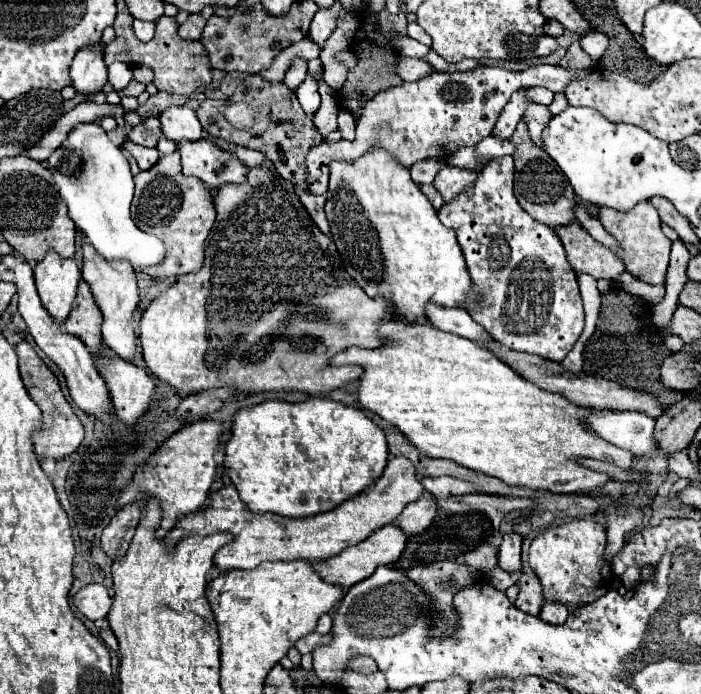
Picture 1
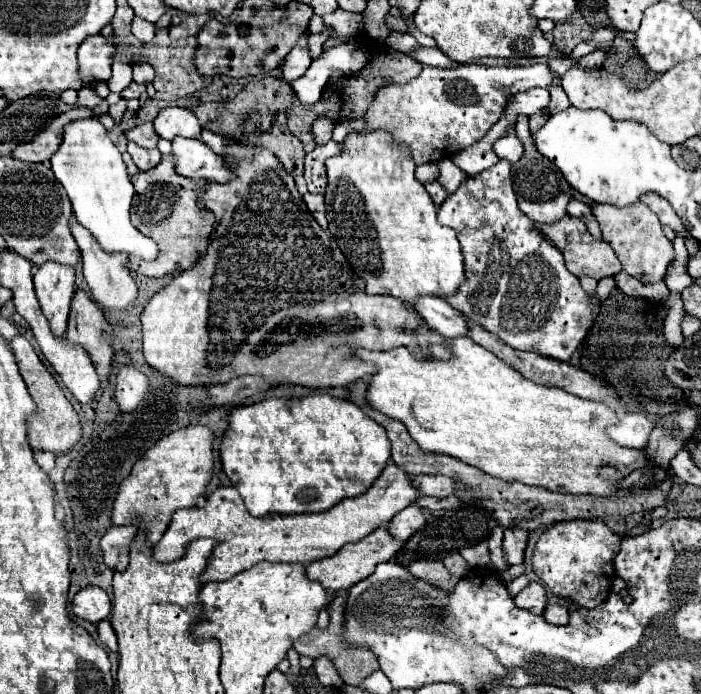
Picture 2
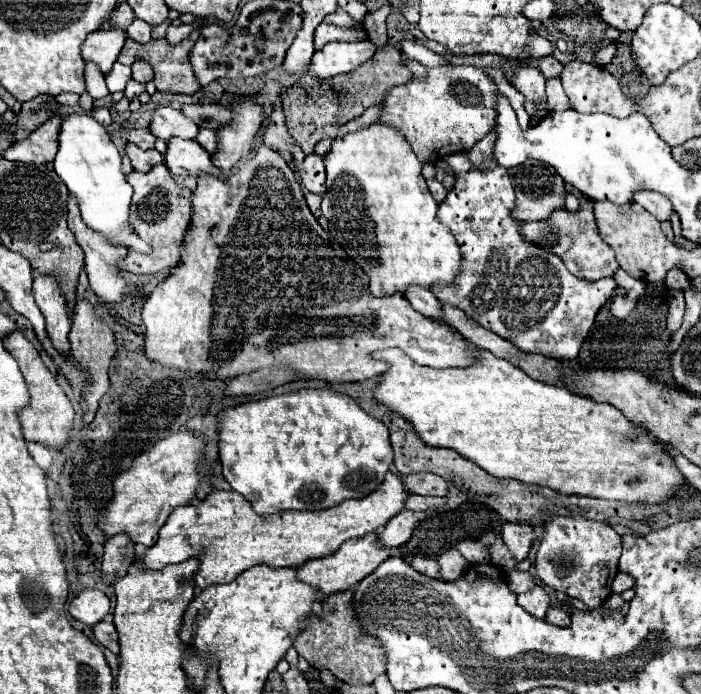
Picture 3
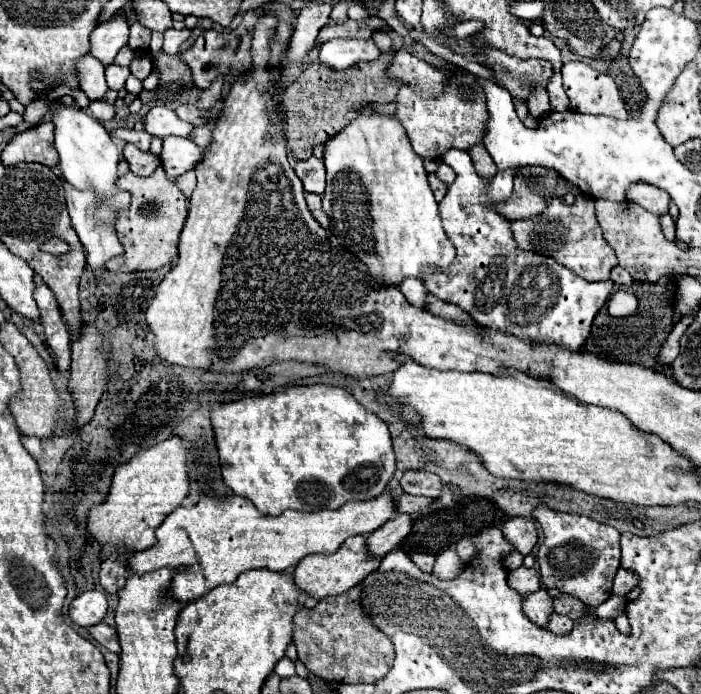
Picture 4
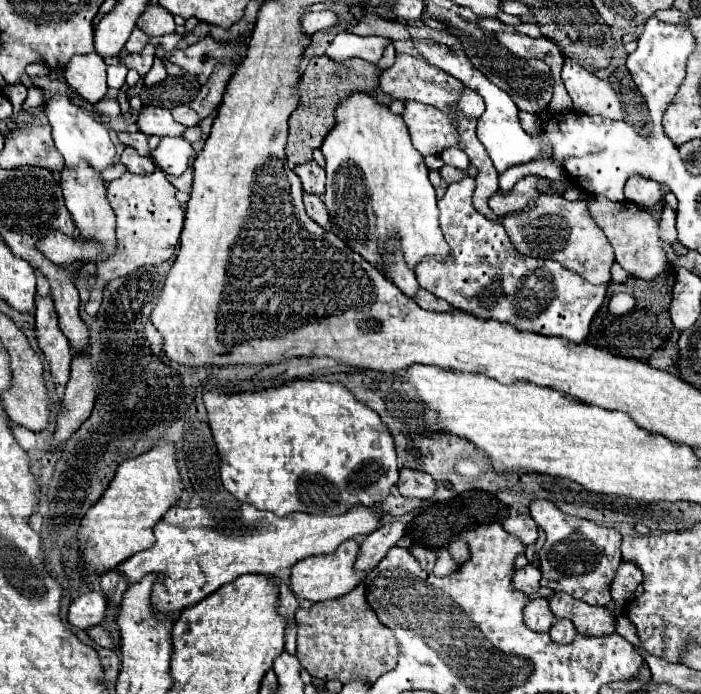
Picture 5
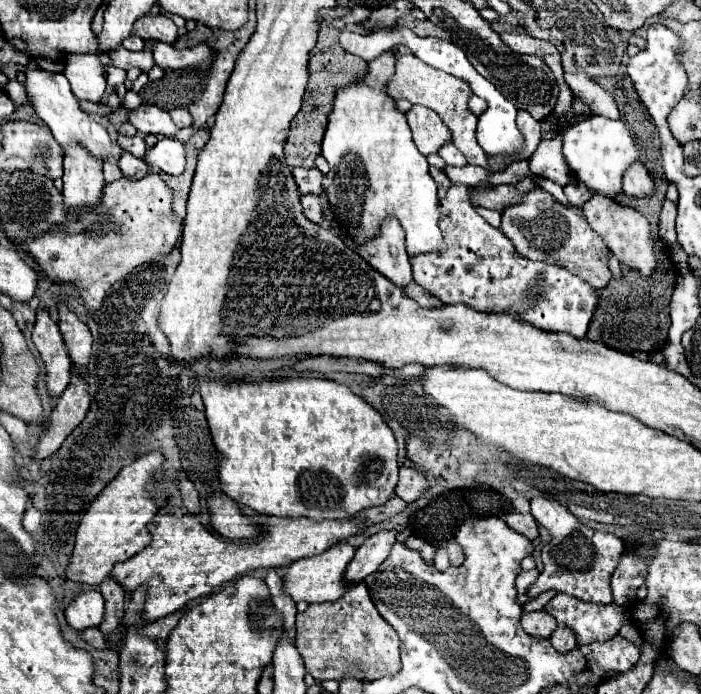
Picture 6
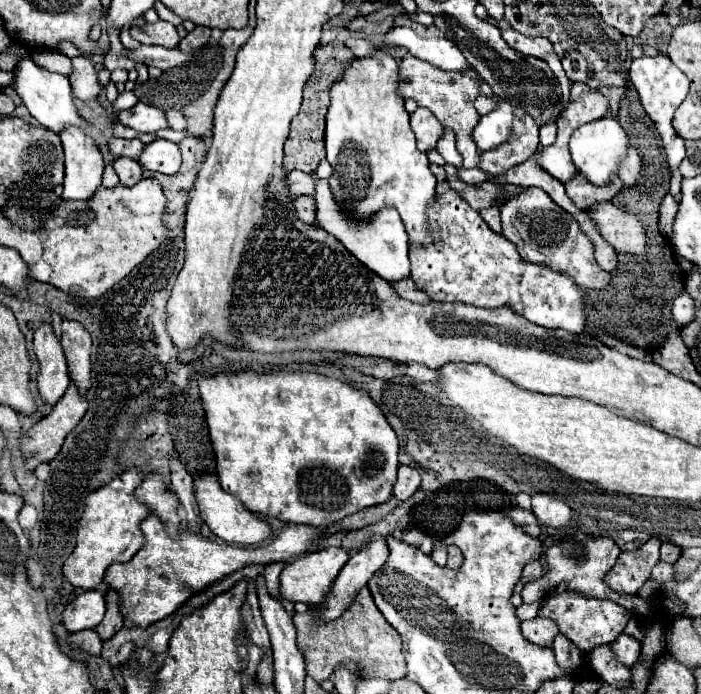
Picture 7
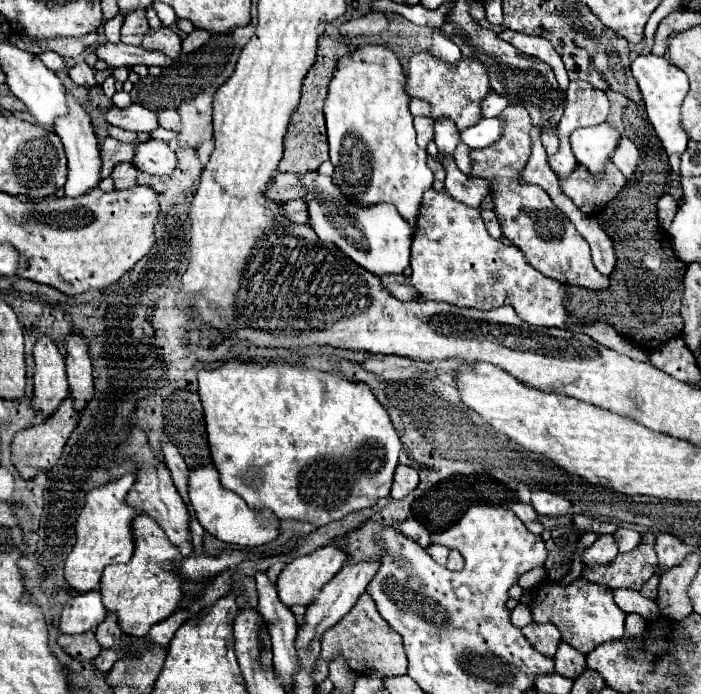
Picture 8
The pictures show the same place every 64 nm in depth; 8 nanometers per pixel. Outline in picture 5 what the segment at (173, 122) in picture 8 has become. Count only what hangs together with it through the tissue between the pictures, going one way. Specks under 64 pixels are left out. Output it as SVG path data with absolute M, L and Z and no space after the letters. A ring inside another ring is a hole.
M186 104L176 106L176 108L172 110L172 116L174 116L176 122L180 122L180 124L184 124L184 126L198 126L200 120L202 120L202 118L200 118L190 106L186 106Z

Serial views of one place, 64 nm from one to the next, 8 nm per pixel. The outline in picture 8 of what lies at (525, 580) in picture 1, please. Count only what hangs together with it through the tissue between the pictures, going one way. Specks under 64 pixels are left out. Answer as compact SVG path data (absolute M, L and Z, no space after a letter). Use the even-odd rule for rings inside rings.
M530 622L528 626L522 628L522 634L526 636L526 640L538 652L554 656L556 644L560 642L560 632L558 632L558 628L554 624L536 624L536 622Z

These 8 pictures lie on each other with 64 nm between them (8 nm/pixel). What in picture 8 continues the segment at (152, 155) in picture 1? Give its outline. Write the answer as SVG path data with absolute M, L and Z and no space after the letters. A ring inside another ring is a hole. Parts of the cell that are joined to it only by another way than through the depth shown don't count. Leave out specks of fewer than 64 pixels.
M120 162L112 170L112 178L118 190L136 186L136 176L138 176L138 168L132 162Z

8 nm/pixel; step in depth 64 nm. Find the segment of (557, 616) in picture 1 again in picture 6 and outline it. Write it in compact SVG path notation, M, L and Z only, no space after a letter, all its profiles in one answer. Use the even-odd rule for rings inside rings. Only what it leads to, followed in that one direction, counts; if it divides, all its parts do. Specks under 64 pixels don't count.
M558 626L554 632L552 632L552 636L550 636L550 642L552 642L552 646L558 650L558 652L562 652L562 650L572 650L572 648L576 648L576 636L572 634L572 628L568 628L568 626Z

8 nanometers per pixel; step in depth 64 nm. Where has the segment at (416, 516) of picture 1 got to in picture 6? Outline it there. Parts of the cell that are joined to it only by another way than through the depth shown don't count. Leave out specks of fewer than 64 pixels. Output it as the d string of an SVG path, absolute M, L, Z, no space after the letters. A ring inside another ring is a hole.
M380 530L364 540L364 544L356 550L352 564L348 566L348 576L352 584L362 582L368 574L372 574L390 554L390 548L396 542L396 530Z

